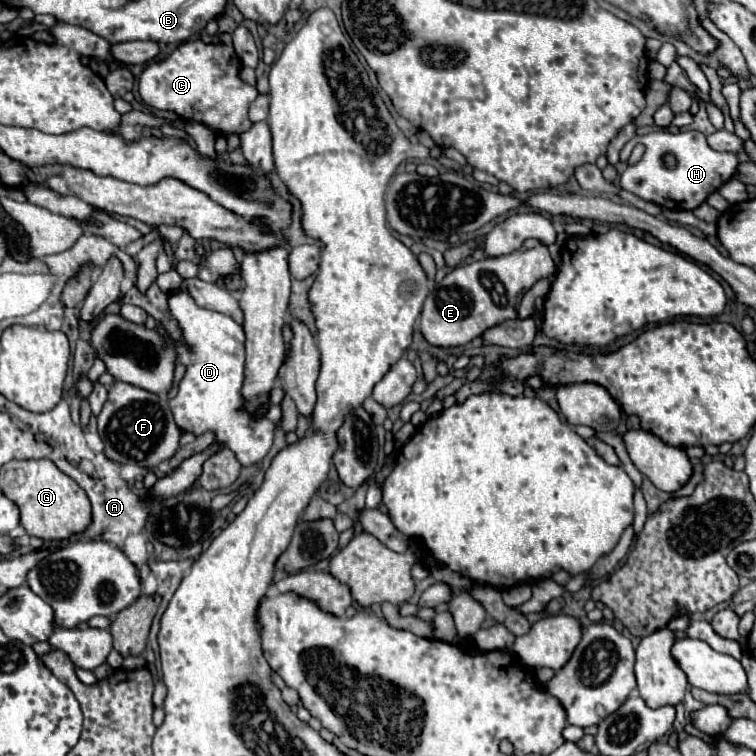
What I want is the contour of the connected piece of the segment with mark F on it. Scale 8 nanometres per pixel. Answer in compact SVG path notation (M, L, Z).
M115 382L109 388L107 402L97 418L99 436L107 456L119 464L137 464L143 468L157 468L163 460L171 458L179 448L181 430L177 428L167 402L165 396L157 396L125 382Z

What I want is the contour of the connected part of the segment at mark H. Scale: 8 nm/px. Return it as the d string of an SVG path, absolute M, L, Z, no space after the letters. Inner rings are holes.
M655 130L651 134L635 136L633 144L635 142L641 142L645 146L645 154L637 164L627 166L627 170L621 174L621 188L669 210L677 210L683 206L685 210L695 210L699 204L707 200L711 192L715 192L719 186L723 186L723 182L733 178L735 168L739 164L733 152L711 150L711 146L705 140L705 134L701 132L687 130L681 134L669 134ZM667 154L675 156L675 168L665 166L663 156Z

